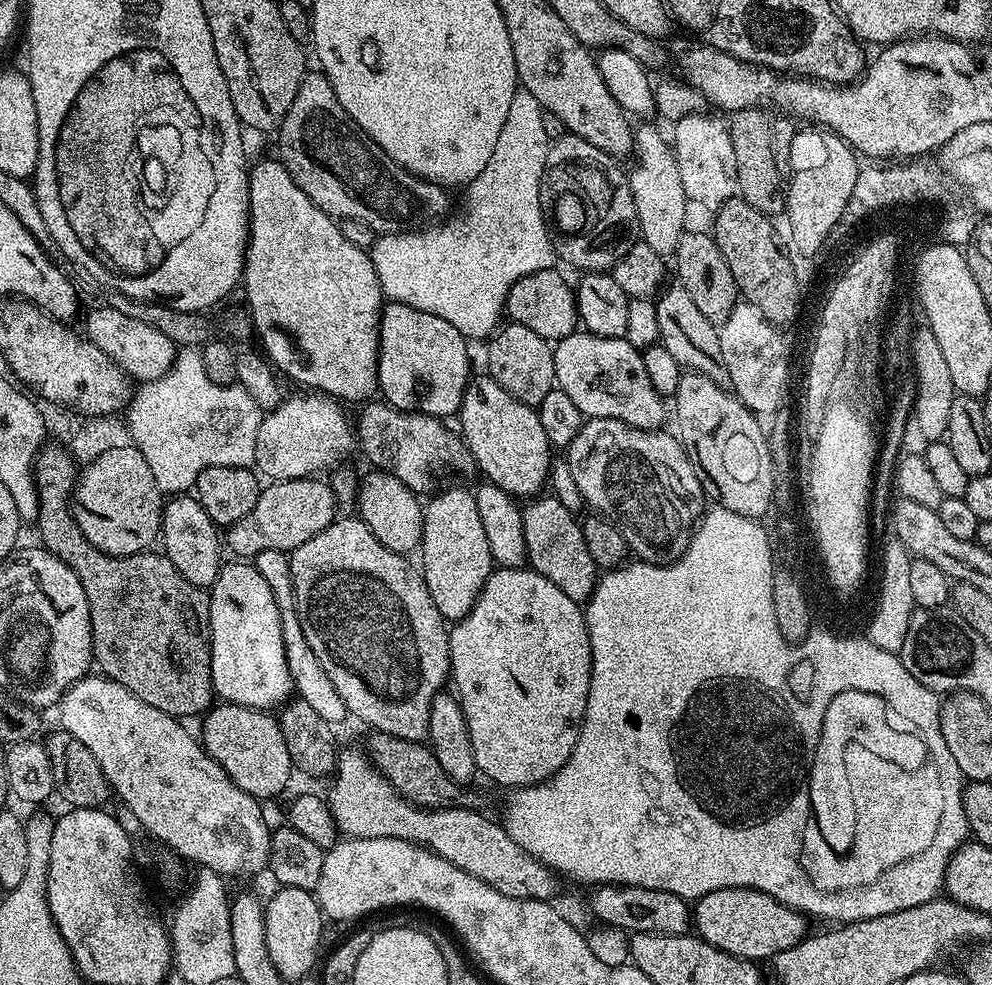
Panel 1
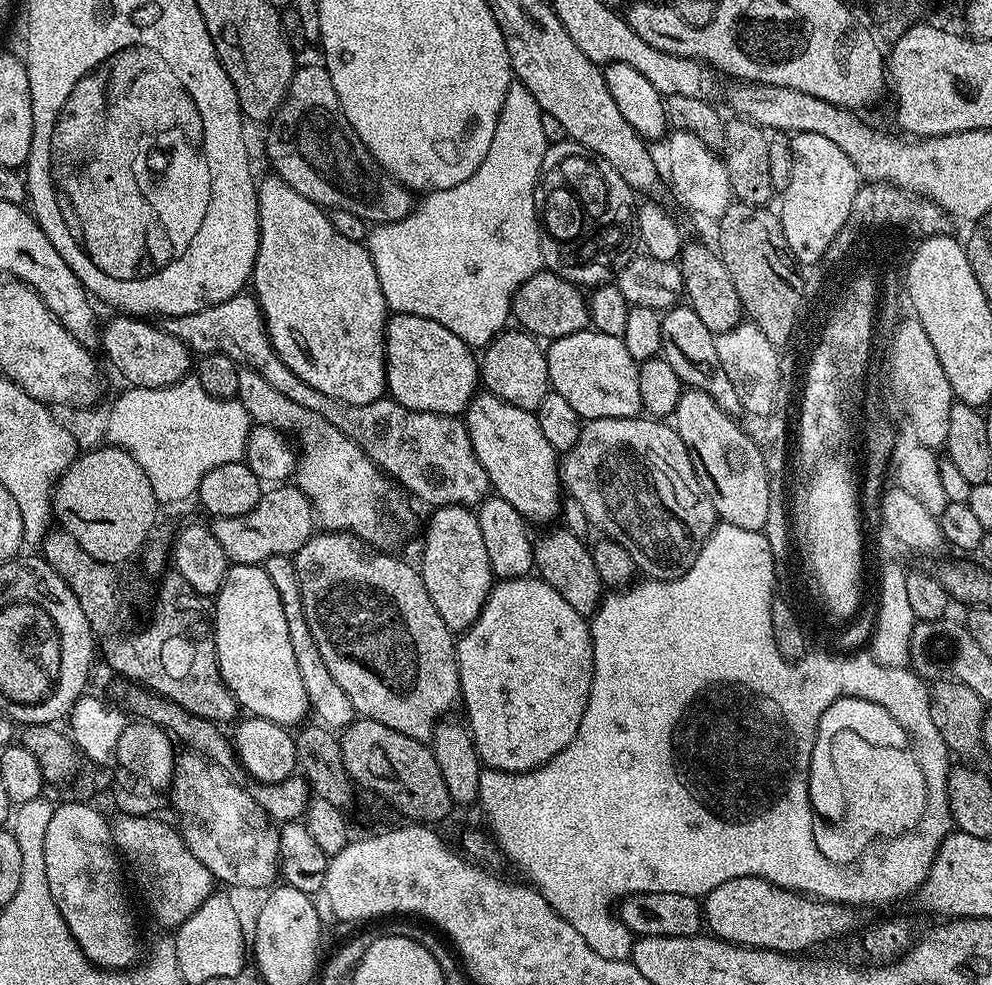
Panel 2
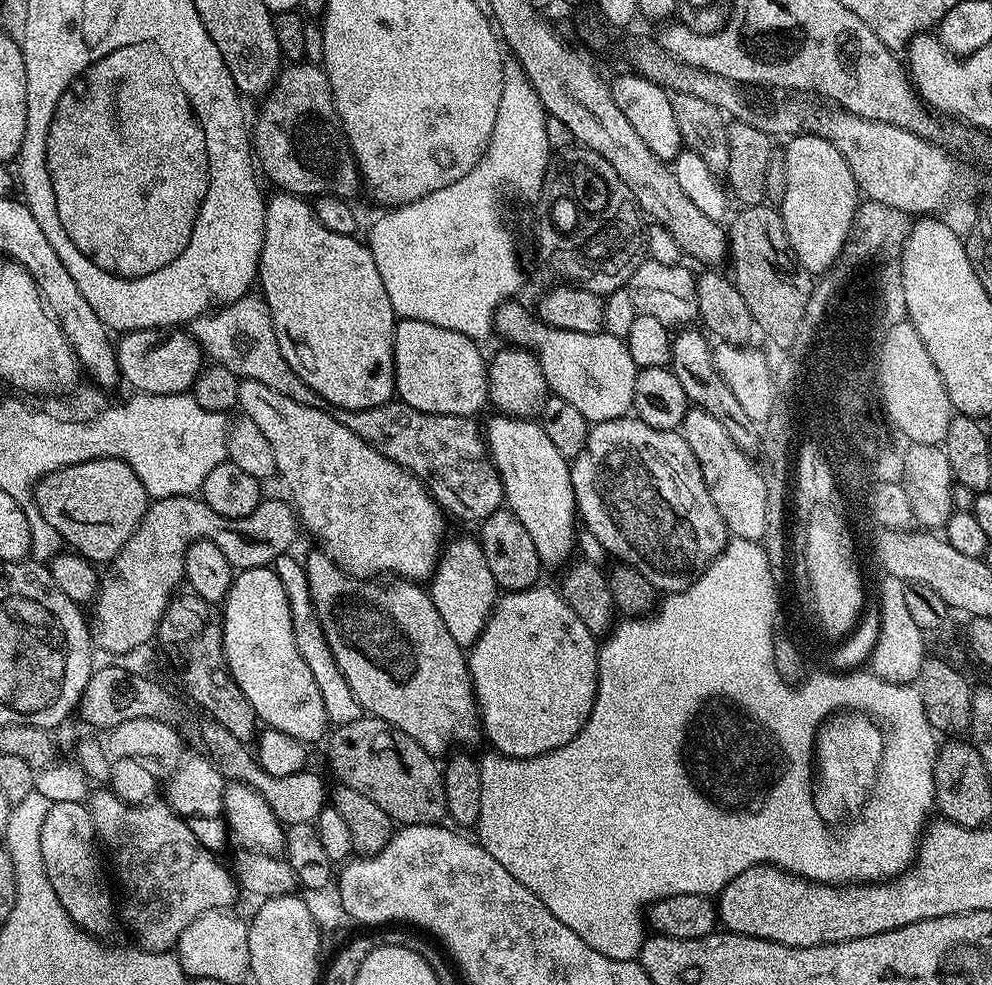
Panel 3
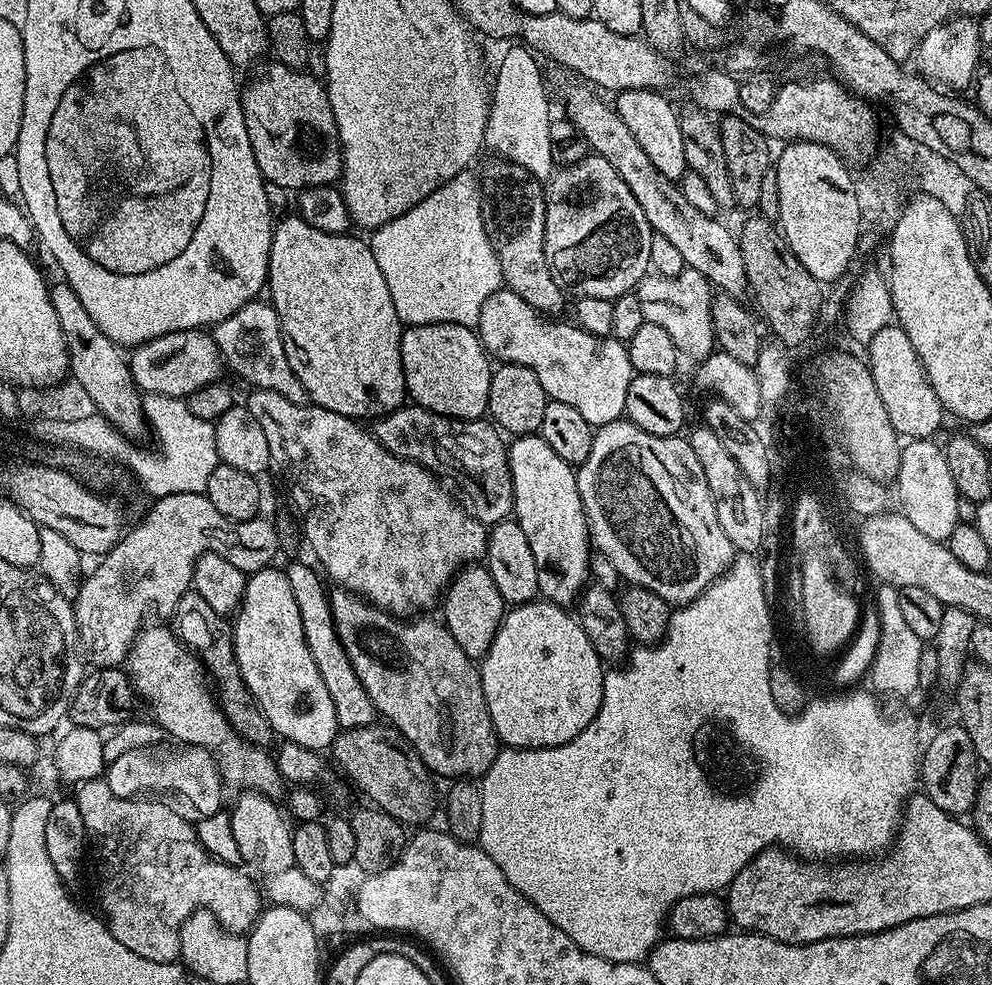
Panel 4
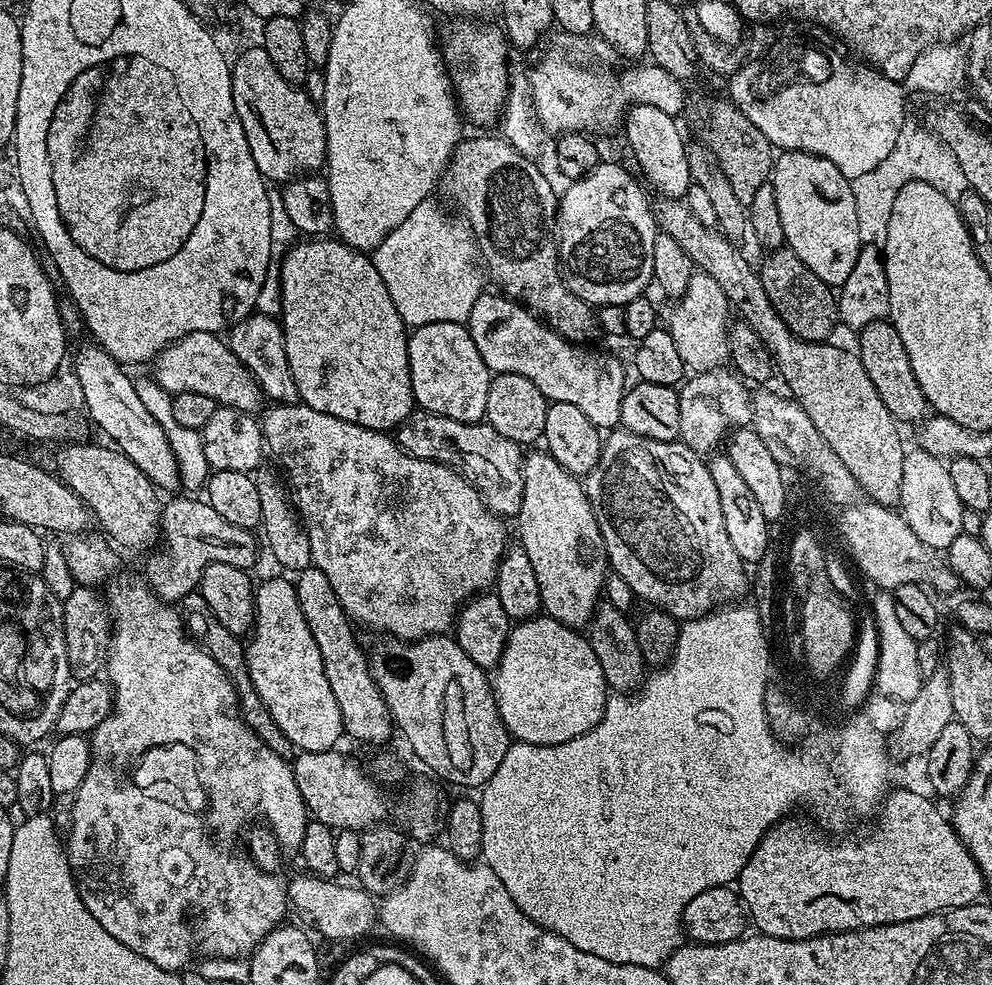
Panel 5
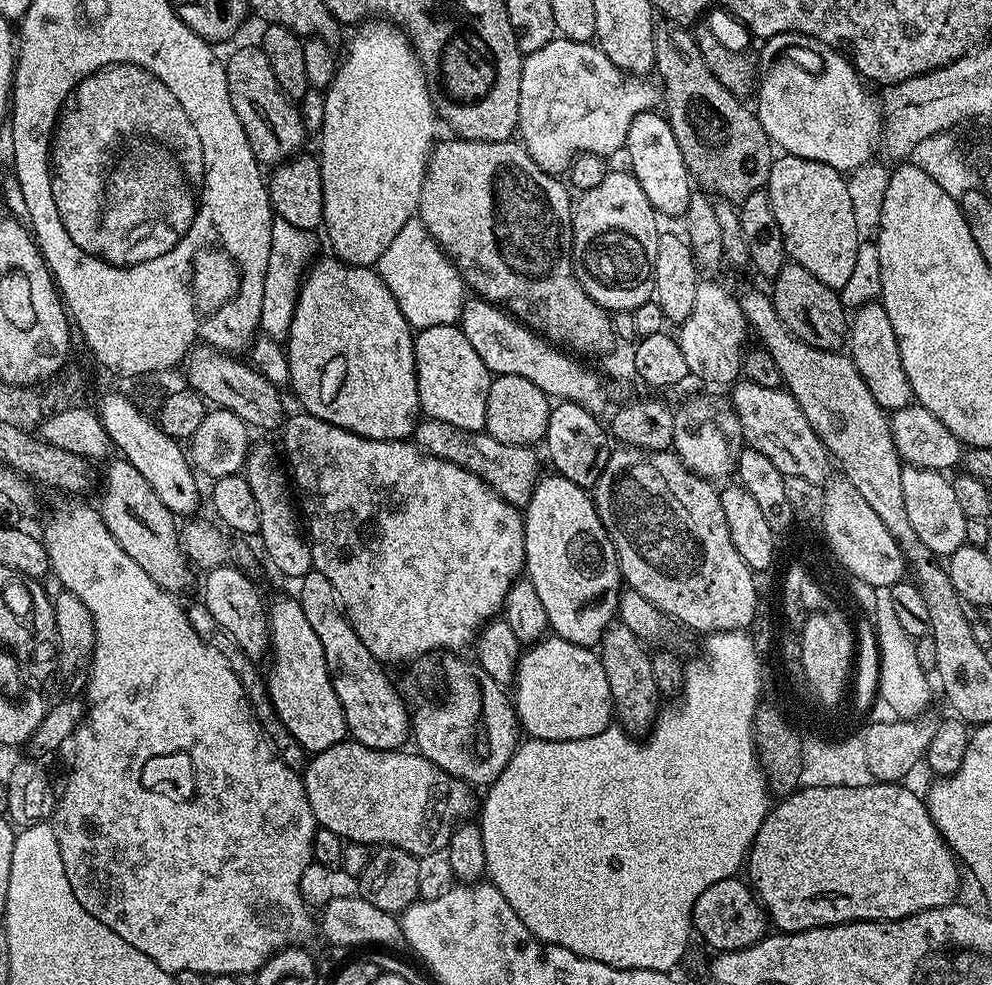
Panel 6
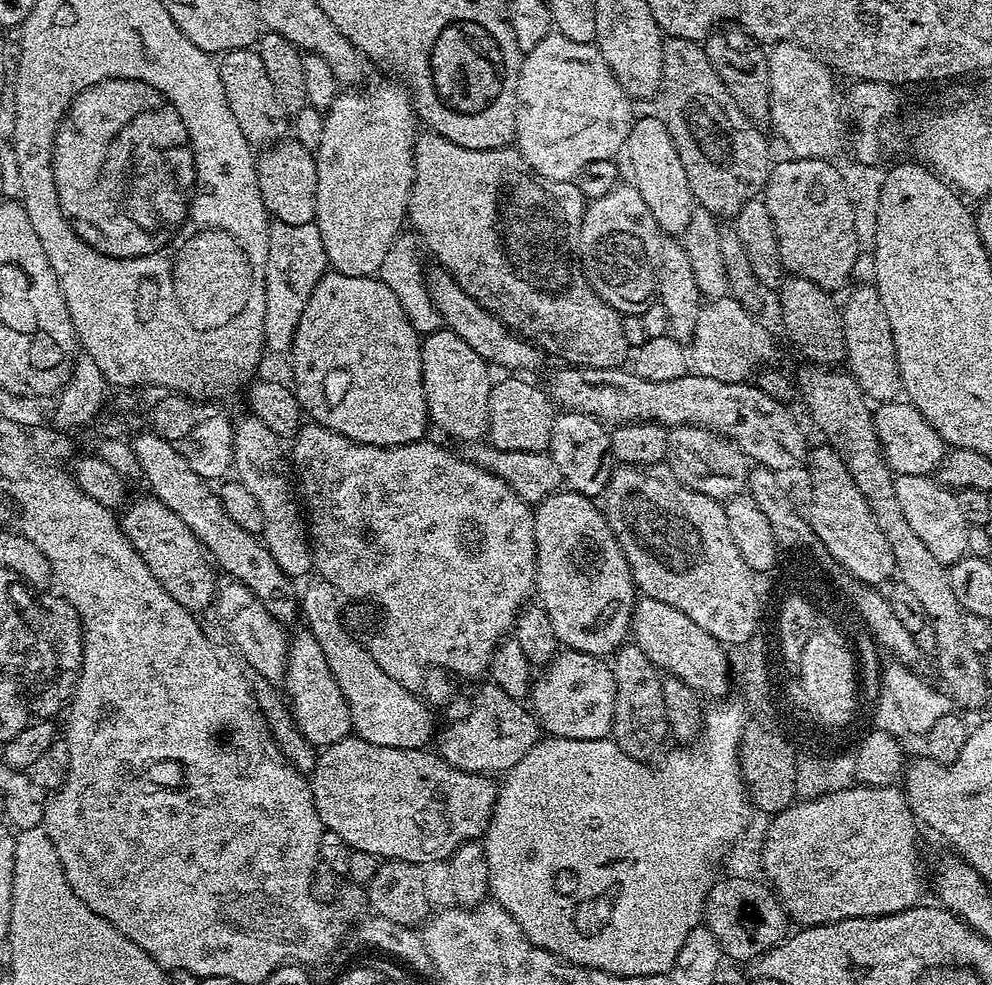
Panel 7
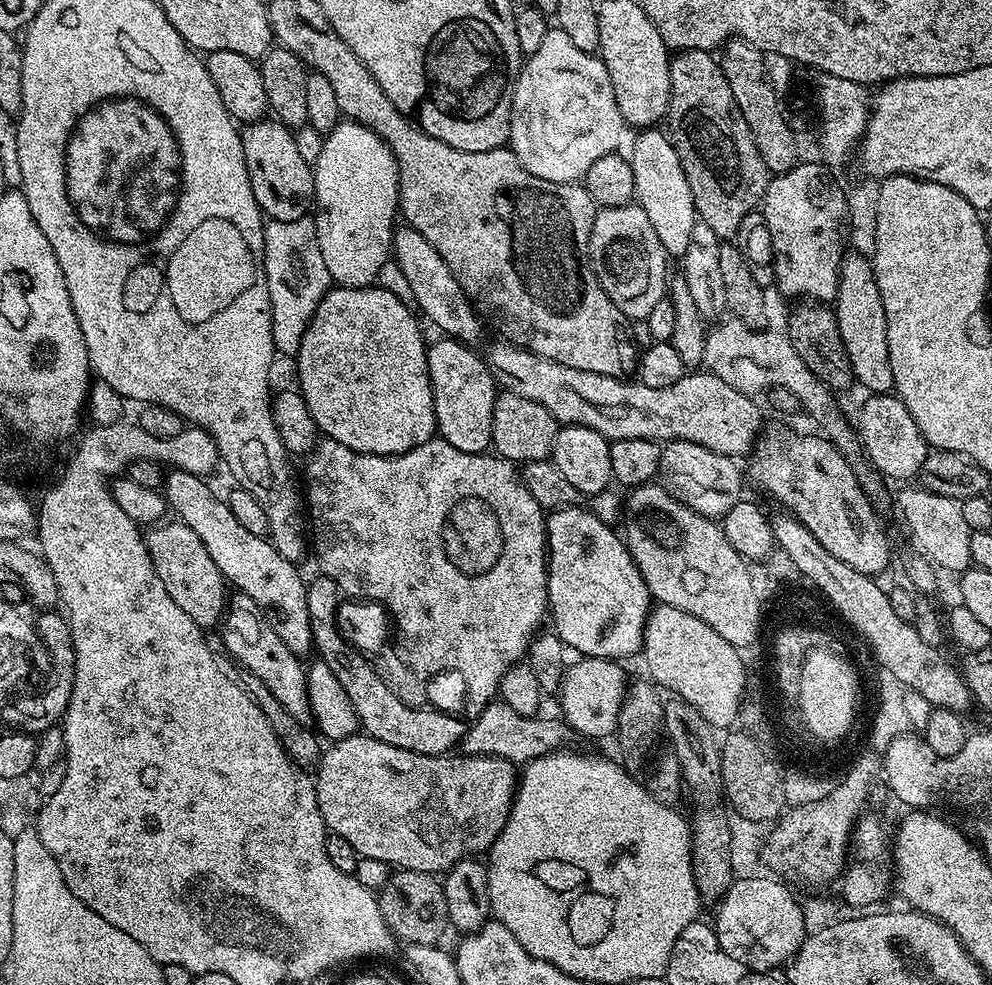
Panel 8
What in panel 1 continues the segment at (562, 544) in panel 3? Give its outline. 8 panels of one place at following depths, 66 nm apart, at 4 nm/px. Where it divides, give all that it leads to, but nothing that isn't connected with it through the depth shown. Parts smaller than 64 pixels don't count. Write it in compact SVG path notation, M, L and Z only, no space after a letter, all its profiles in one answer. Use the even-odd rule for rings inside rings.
M473 375L460 403L459 420L459 435L474 464L488 475L485 476L487 483L497 484L517 498L535 497L543 484L545 487L554 452L546 438L546 430L542 430L540 413L533 405L518 402L518 398L498 386L493 376Z

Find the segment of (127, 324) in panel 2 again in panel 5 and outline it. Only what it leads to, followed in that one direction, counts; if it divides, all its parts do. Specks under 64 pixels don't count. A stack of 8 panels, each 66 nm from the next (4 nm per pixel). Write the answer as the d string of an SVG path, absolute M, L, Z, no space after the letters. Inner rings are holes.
M191 332L167 344L156 359L151 361L151 379L155 380L165 392L193 392L206 394L206 398L214 398L217 406L259 413L265 407L266 397L260 384L252 377L250 370L238 362L236 355L228 348L227 343L215 332Z

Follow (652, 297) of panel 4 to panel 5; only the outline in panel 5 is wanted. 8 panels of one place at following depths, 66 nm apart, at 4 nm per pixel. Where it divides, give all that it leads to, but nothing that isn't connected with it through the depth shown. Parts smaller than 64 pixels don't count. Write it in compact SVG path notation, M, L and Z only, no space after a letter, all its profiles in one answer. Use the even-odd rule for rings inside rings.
M693 271L688 289L679 297L677 304L680 305L668 316L666 329L674 338L674 346L678 346L678 354L682 354L685 369L692 374L723 369L728 360L730 305L718 282L714 282L710 274Z

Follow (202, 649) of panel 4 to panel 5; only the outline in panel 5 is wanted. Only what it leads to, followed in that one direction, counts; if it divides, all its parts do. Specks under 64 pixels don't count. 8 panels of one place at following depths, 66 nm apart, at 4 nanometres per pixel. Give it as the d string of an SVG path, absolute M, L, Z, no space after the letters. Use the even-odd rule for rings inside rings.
M199 591L191 592L189 596L184 597L182 619L188 635L212 655L214 662L218 662L218 666L222 666L222 670L236 687L236 697L240 703L240 716L246 722L246 726L250 726L250 730L254 730L254 734L258 734L258 738L262 738L262 742L266 746L270 746L270 750L274 750L274 754L278 754L278 758L291 761L294 749L290 738L286 738L286 734L282 734L278 722L274 722L270 710L266 710L266 702L262 702L262 698L258 698L258 690L254 690L254 682L250 682L250 670L244 657L246 648L241 637L226 630L226 626L222 626L222 622L218 622L218 618L214 618L214 610L210 610L210 606L206 606L206 598L202 598Z

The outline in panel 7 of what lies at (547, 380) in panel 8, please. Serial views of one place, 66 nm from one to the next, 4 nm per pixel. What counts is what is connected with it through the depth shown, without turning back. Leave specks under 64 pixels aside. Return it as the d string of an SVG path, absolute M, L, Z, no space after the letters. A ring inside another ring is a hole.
M560 366L560 369L546 383L549 400L560 410L571 410L596 417L608 426L633 424L639 420L651 420L653 424L662 424L671 430L682 424L694 424L698 428L709 428L718 432L726 440L740 447L749 461L765 468L773 468L776 472L787 474L791 468L800 464L804 455L807 457L808 444L800 433L794 417L788 413L785 405L774 402L774 398L762 394L755 383L718 382L718 378L706 378L689 374L682 378L674 378L674 382L646 382L646 378L638 378L632 371L618 368L582 368L579 366Z

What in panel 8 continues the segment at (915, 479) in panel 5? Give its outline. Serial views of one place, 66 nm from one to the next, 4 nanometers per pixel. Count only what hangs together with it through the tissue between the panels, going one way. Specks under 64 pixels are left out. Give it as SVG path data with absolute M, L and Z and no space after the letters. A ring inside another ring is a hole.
M904 486L900 492L900 508L904 511L904 520L908 523L908 532L912 535L912 540L917 544L919 551L923 553L927 559L931 560L937 569L945 568L948 572L956 572L955 574L963 574L968 571L972 564L970 558L970 538L973 529L966 526L966 518L962 518L962 503L954 498L946 498L942 494L934 494L928 492L922 486L916 488L908 488L912 486Z

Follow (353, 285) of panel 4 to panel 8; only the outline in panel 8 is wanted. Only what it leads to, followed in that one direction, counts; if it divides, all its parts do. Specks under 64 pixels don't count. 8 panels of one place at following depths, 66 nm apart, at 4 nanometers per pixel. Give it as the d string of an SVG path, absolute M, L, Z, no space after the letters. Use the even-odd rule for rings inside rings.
M332 286L318 303L309 326L302 336L301 348L297 350L294 363L296 363L296 376L300 379L298 390L304 396L306 406L314 418L317 429L327 439L342 442L342 446L350 446L350 450L362 454L375 456L400 456L414 446L422 446L427 440L437 435L436 415L434 414L434 394L432 393L432 379L428 373L428 344L420 333L420 324L416 321L417 313L409 305L402 303L394 294L390 294L379 286L366 288L342 288Z

